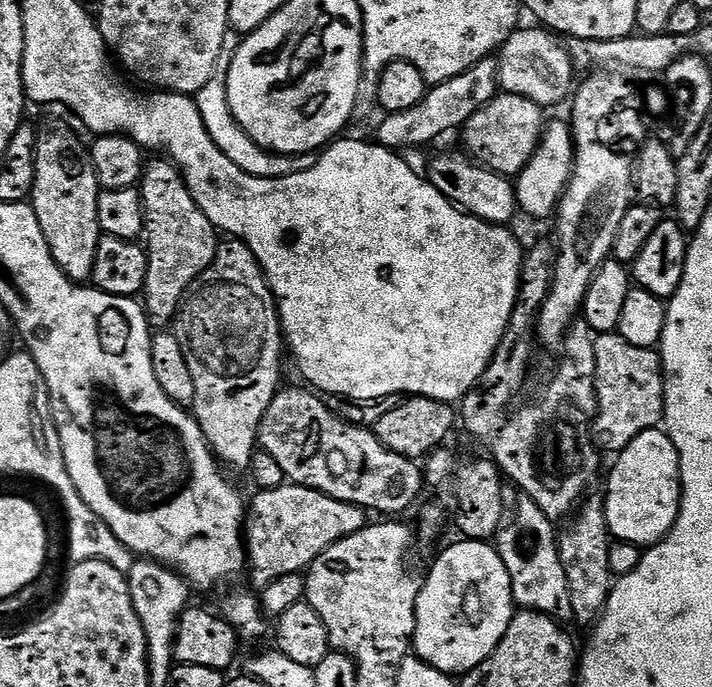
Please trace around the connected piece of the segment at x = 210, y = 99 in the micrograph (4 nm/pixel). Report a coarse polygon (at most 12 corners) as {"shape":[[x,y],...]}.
{"shape":[[228,86],[194,96],[214,146],[258,178],[310,170],[312,154],[281,156],[255,144],[234,118]]}

